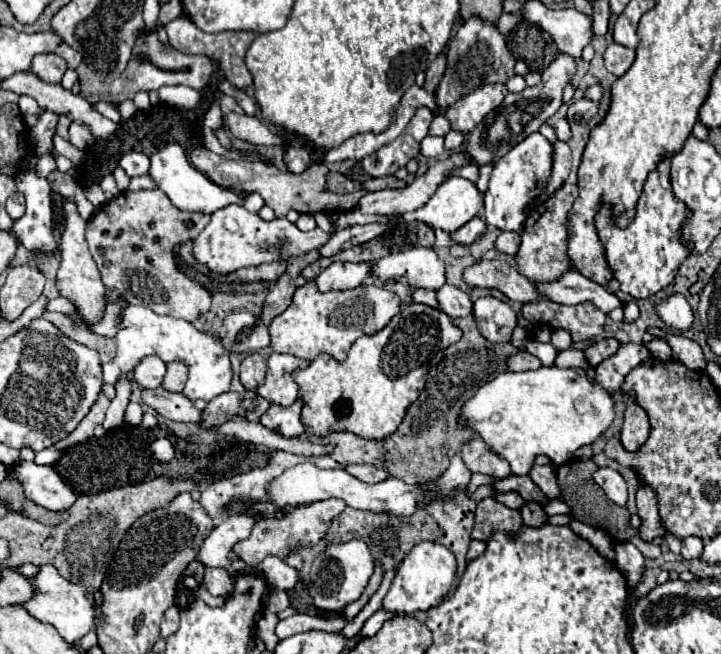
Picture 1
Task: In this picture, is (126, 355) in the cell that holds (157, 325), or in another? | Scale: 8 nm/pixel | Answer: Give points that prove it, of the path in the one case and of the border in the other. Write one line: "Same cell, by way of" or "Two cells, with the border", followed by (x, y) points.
Same cell, by way of (141, 344)

